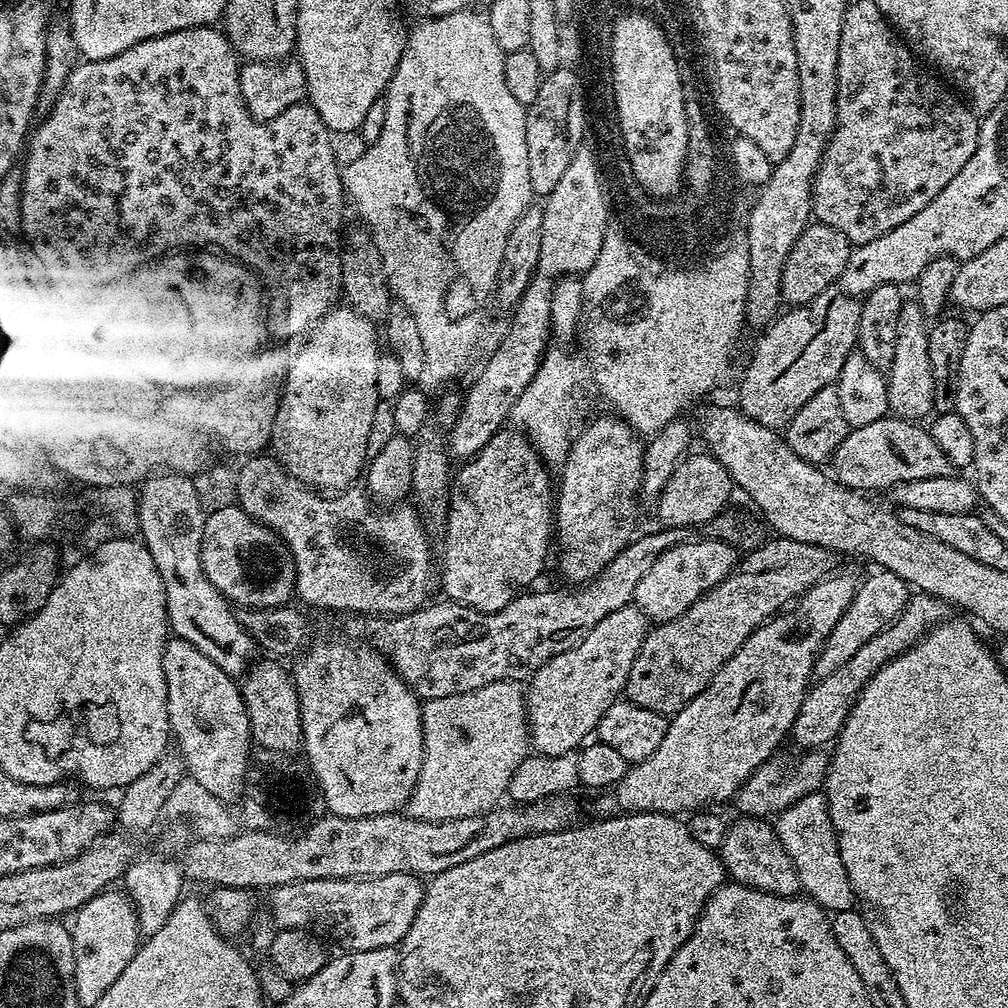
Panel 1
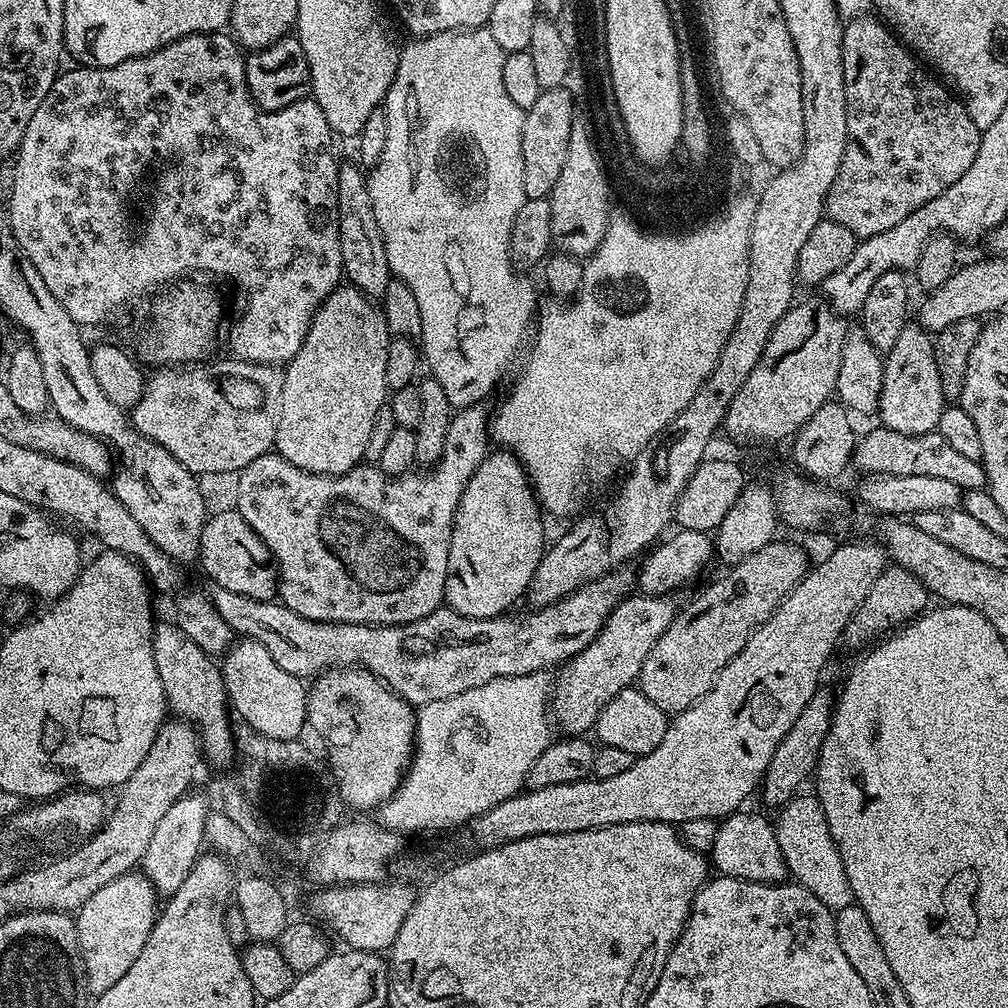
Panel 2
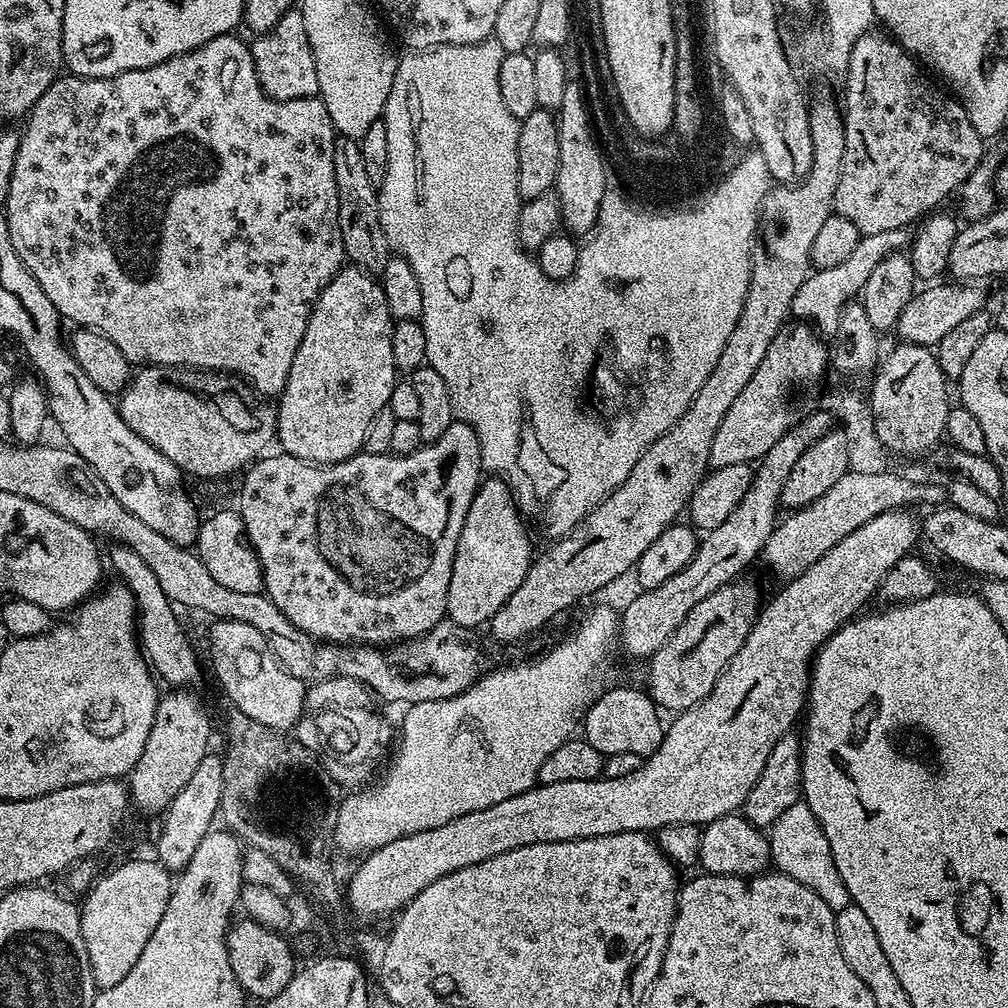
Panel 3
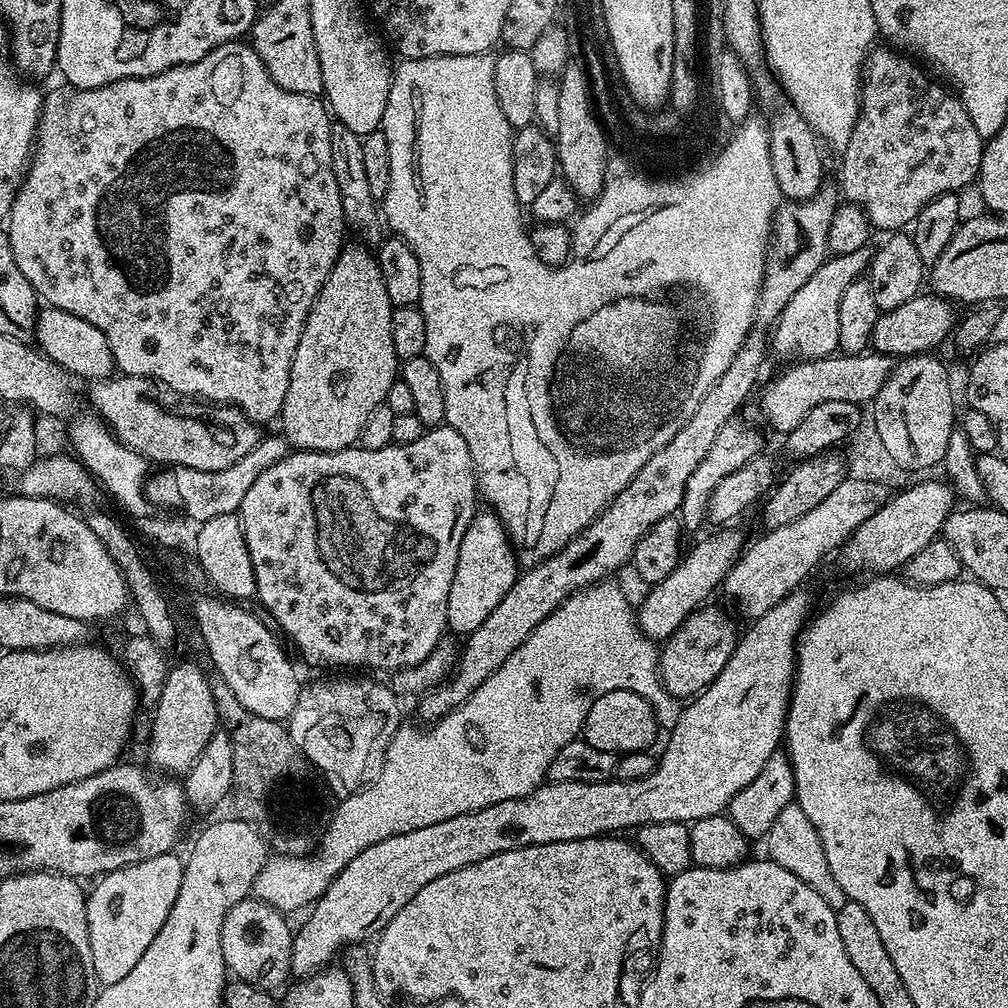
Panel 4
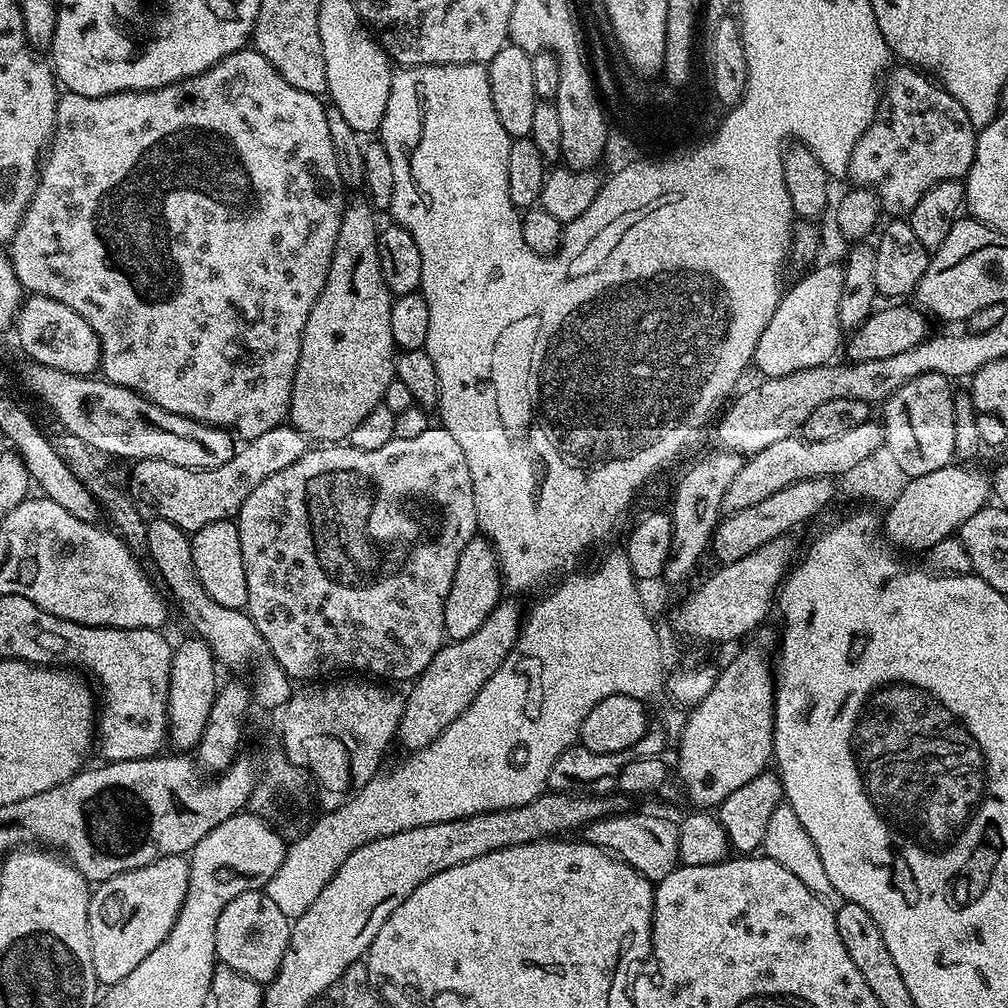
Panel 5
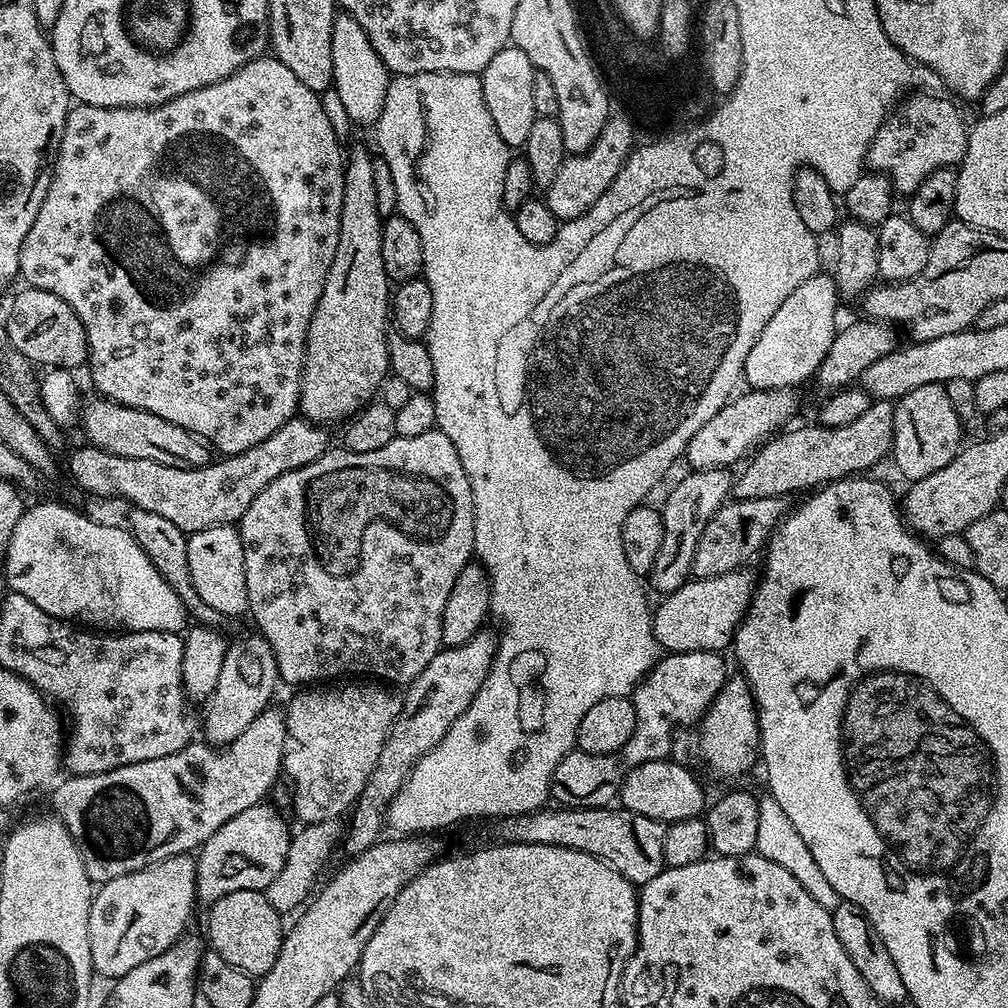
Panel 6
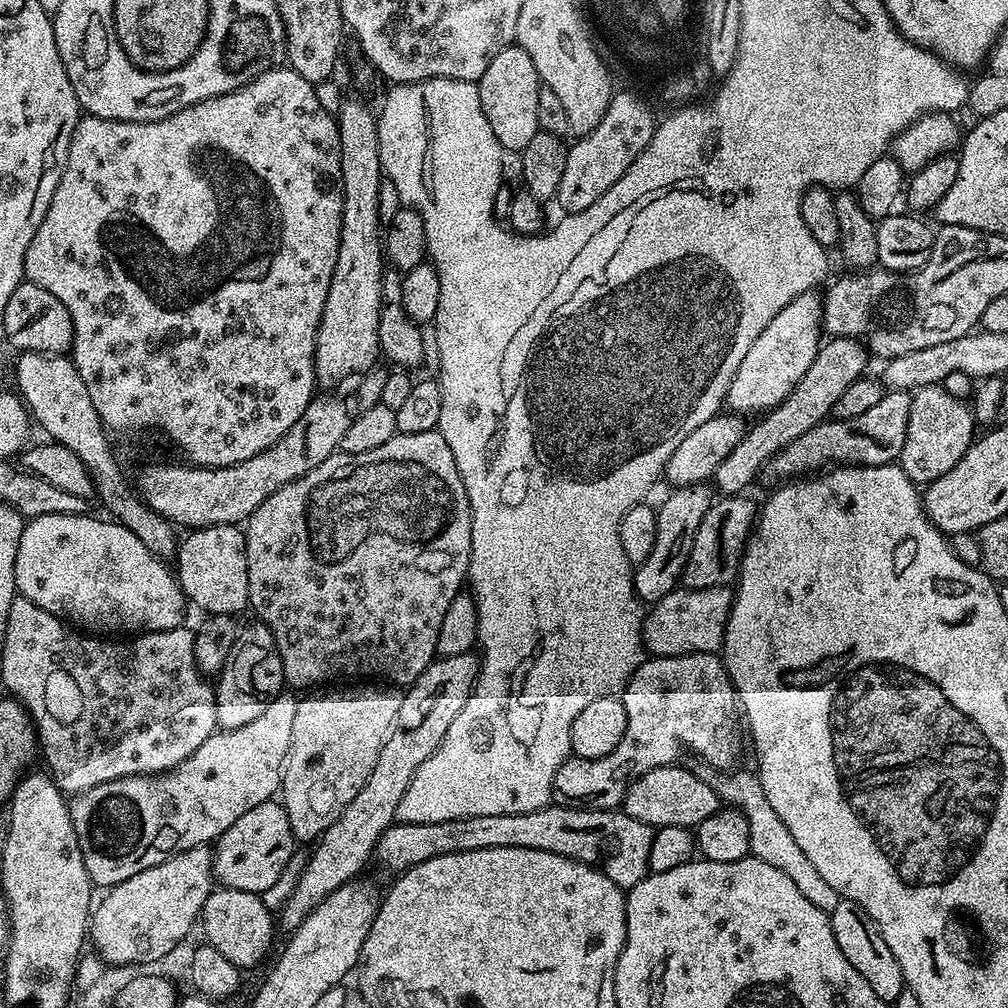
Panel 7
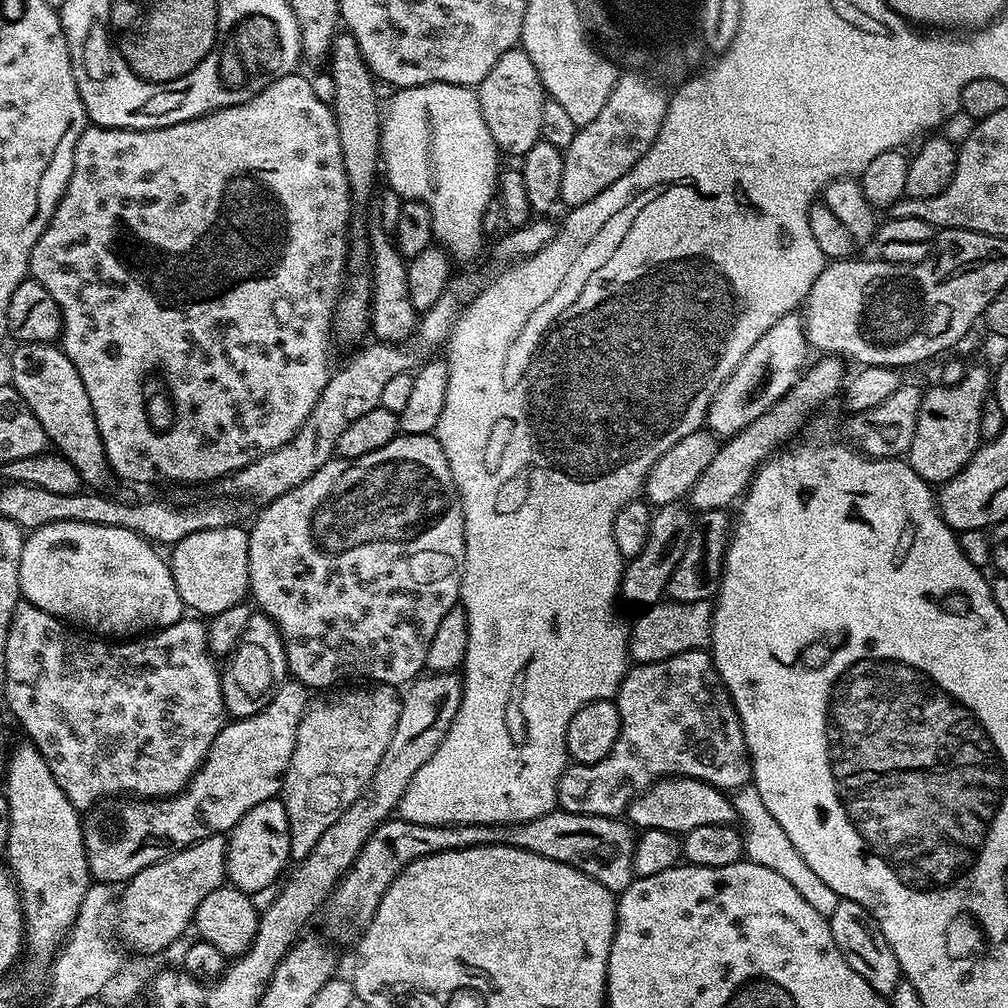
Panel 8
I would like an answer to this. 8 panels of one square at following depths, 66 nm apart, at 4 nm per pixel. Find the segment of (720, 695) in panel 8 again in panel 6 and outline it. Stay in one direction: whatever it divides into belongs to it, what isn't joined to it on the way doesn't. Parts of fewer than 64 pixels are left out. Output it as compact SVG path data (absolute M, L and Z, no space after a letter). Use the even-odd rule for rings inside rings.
M674 652L657 659L648 675L638 685L639 695L652 700L635 701L636 721L634 734L617 752L605 756L573 750L554 766L550 796L565 808L603 808L611 805L620 795L624 776L642 762L665 759L672 750L672 731L681 726L696 726L704 719L708 707L722 690L726 679L725 657L719 652Z

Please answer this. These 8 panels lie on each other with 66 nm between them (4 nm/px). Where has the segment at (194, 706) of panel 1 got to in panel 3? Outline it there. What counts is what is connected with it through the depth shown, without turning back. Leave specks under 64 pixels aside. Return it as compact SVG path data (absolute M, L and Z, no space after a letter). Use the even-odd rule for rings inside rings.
M112 544L106 552L106 560L112 563L112 568L117 572L117 577L122 578L123 583L128 585L133 598L136 599L138 613L138 639L142 645L142 651L150 665L151 671L161 681L168 683L167 687L172 690L184 690L188 684L196 684L200 680L200 660L176 617L177 609L172 601L166 598L162 591L162 585L158 582L158 574L142 562L134 550L125 544ZM176 611L176 612L175 612ZM164 679L164 680L163 680Z

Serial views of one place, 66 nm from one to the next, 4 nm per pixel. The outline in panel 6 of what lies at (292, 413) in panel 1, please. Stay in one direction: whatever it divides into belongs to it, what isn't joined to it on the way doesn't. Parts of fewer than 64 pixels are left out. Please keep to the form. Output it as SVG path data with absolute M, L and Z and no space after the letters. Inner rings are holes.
M347 149L344 161L344 193L342 194L342 214L340 215L340 229L338 230L338 250L334 254L334 262L330 262L330 270L326 274L326 282L322 286L322 298L318 298L318 302L314 306L314 314L310 318L310 326L306 334L304 373L300 383L300 406L298 412L303 419L311 420L313 424L321 426L332 426L335 420L344 422L355 416L366 402L371 401L379 393L382 382L390 374L388 367L389 329L387 330L387 328L390 328L390 281L382 262L382 230L384 226L378 212L377 191L374 190L374 166L374 156L368 153L366 149Z

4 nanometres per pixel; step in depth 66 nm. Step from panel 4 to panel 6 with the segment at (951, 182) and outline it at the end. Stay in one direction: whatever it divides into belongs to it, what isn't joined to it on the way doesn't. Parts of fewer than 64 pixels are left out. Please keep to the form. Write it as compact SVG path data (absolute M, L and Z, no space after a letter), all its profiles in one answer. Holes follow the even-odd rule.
M911 96L884 119L884 125L874 134L866 161L869 169L887 176L893 189L903 194L918 190L934 170L959 165L968 145L966 123L950 101L940 96Z

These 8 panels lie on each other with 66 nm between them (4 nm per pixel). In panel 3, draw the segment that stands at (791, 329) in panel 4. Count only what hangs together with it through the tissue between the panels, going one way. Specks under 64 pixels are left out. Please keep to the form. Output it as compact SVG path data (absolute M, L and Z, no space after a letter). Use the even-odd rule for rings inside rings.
M908 228L885 230L883 234L861 236L858 246L854 246L852 253L840 265L818 268L809 274L806 282L802 282L798 294L794 294L791 315L796 316L797 321L815 326L821 333L836 332L842 310L863 293L866 278L870 278L872 271L878 267L878 262L882 262L882 258L892 255L893 252L904 252L909 244L910 232Z

